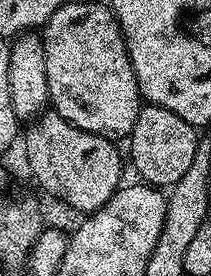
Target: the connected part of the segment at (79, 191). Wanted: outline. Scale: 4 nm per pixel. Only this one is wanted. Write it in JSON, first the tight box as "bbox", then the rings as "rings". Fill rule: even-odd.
{"bbox":[22,110,124,214],"rings":[[[54,110],[45,111],[27,125],[28,133],[23,133],[22,144],[28,151],[28,168],[44,192],[49,192],[56,200],[77,208],[80,214],[97,212],[121,187],[120,175],[124,164],[120,161],[117,145],[98,134],[78,130],[66,118]]]}

